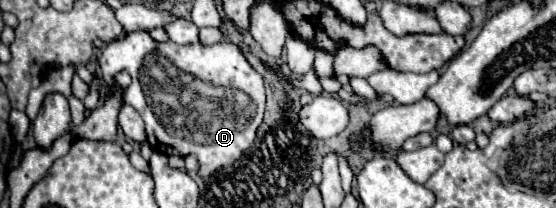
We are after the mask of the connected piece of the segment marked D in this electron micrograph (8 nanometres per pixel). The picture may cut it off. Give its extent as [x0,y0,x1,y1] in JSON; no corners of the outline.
[98,32,264,176]

